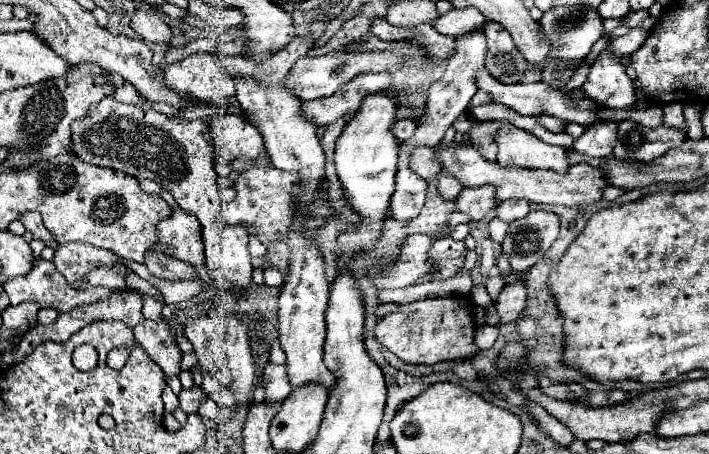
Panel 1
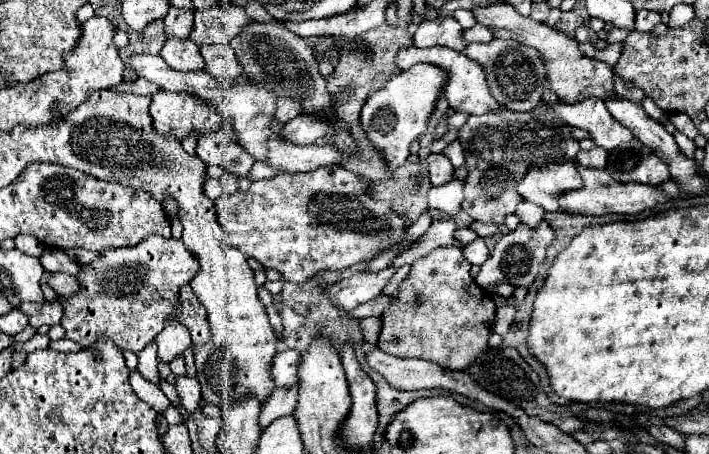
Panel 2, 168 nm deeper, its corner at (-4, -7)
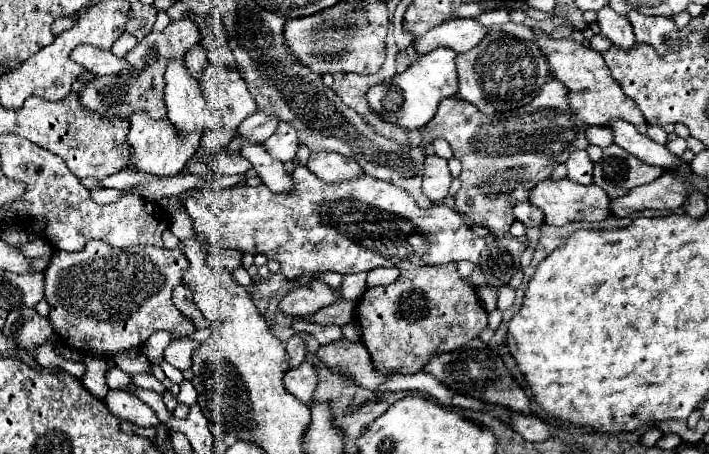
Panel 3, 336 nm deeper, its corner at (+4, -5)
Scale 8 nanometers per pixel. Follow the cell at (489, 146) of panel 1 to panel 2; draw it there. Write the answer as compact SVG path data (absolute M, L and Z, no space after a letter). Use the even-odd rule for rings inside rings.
M552 104L542 116L508 110L468 116L466 124L458 130L458 142L464 148L468 170L464 180L462 210L472 220L492 222L496 226L502 226L504 218L514 214L516 206L522 202L516 186L530 168L540 168L542 164L554 162L570 162L580 152L578 140L572 138L572 128L554 116Z

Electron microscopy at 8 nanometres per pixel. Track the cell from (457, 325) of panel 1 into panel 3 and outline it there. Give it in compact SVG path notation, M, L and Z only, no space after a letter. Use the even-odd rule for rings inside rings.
M448 262L442 266L416 266L404 270L398 276L398 280L392 282L390 286L366 290L358 300L356 322L362 326L362 342L368 348L376 368L380 372L400 372L400 374L422 372L426 362L430 362L430 358L436 358L438 354L452 352L454 348L464 346L488 326L486 310L474 286L460 276L456 262Z

